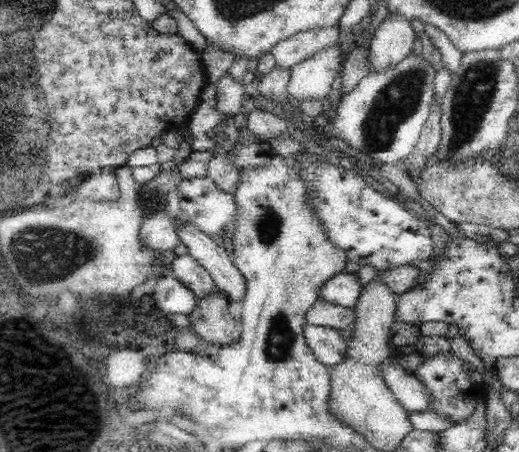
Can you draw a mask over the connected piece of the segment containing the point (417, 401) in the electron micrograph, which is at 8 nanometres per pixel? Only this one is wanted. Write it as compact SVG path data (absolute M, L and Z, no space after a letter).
M389 358L383 363L381 376L385 384L391 389L397 402L406 411L425 411L429 407L429 396L425 388L402 367L395 368Z

